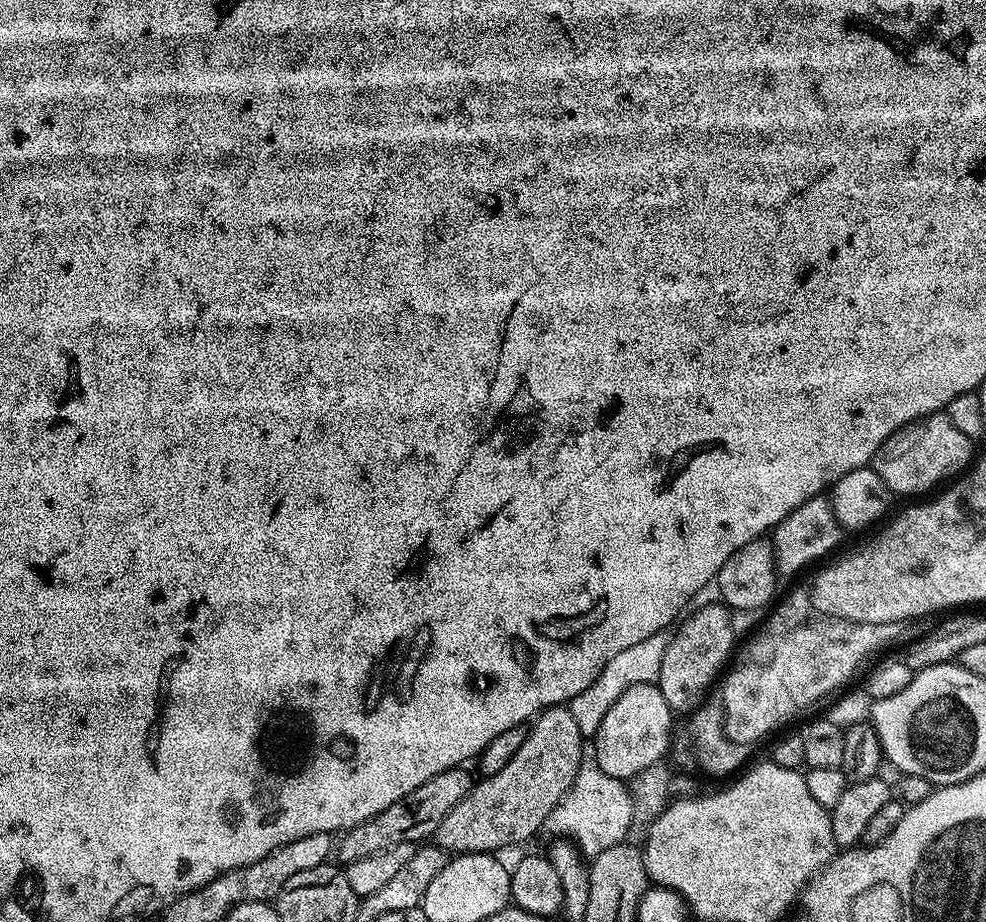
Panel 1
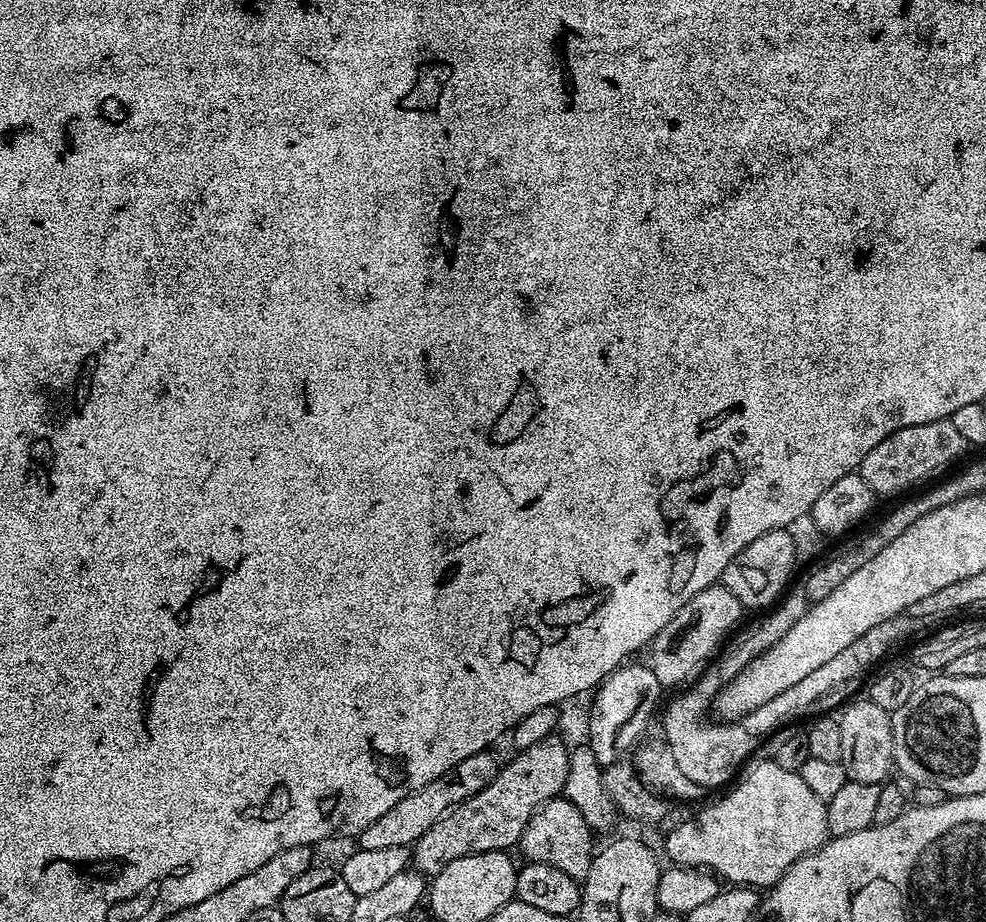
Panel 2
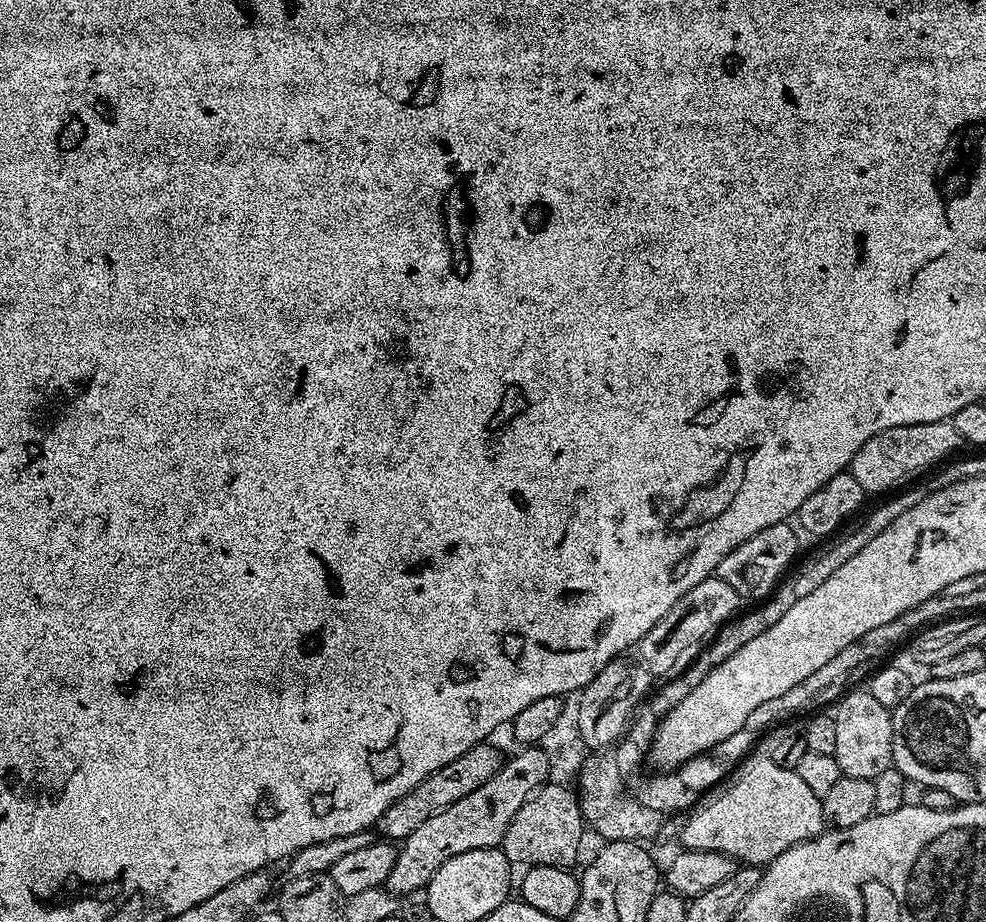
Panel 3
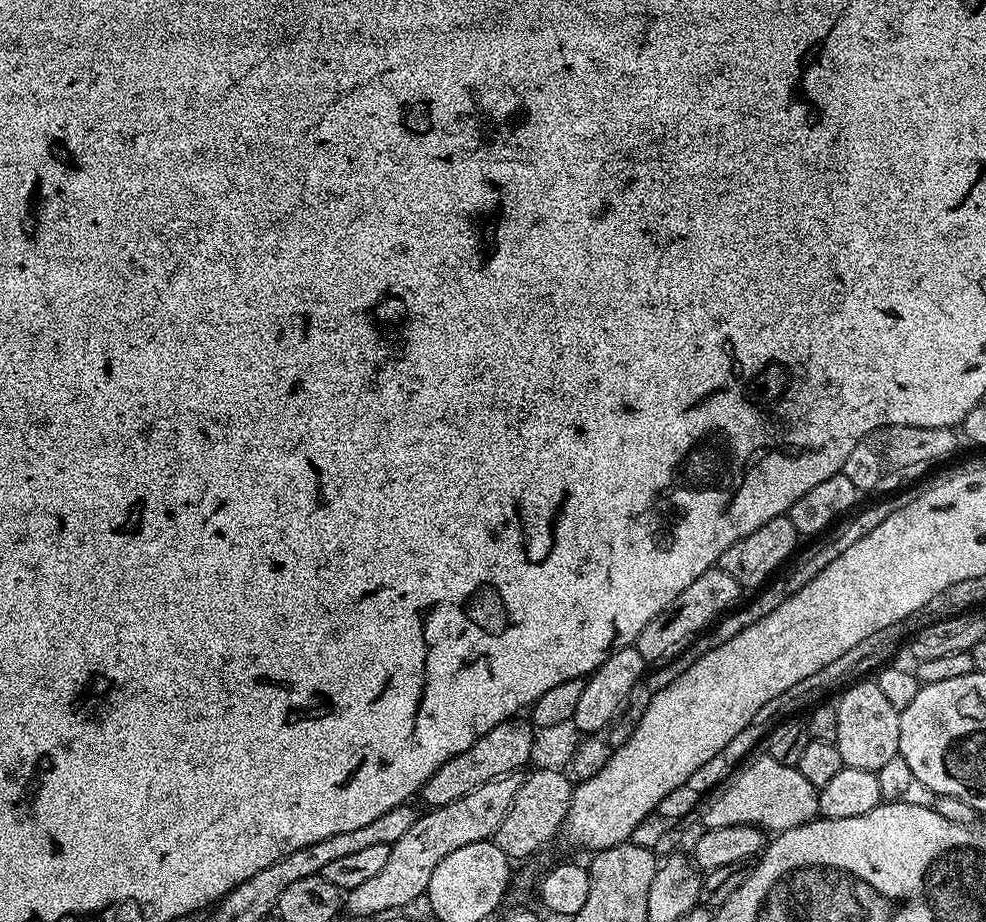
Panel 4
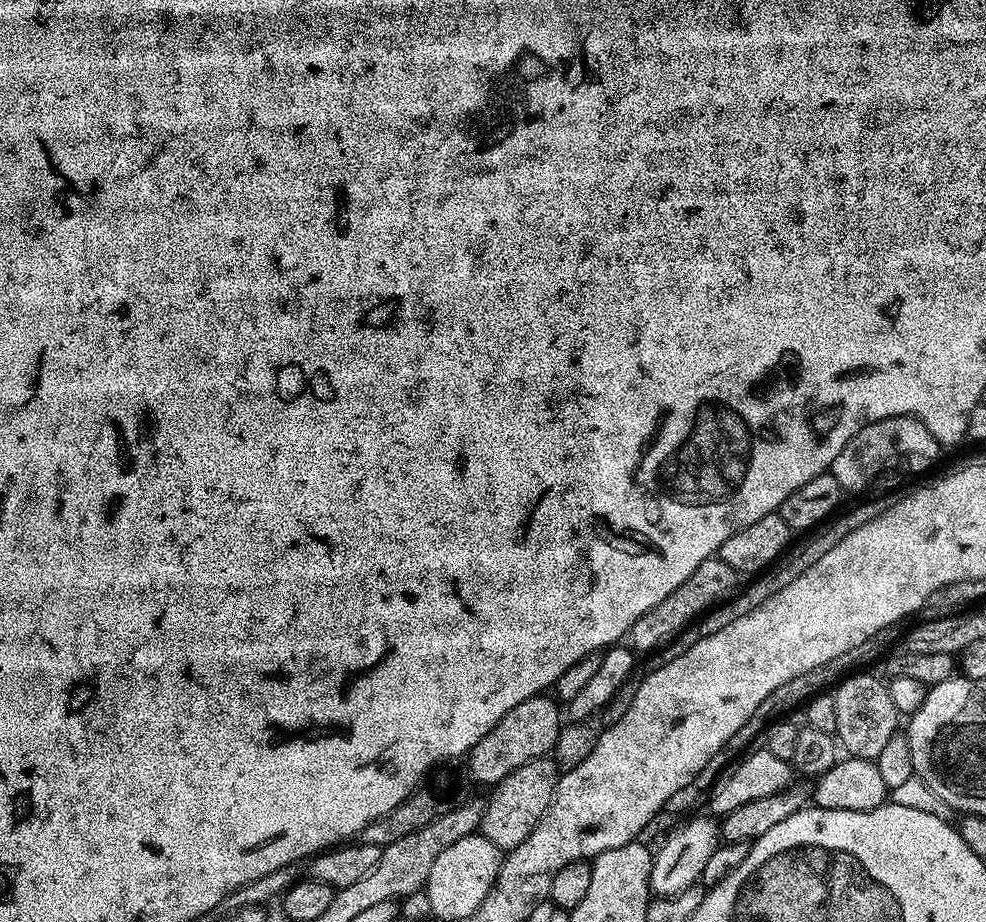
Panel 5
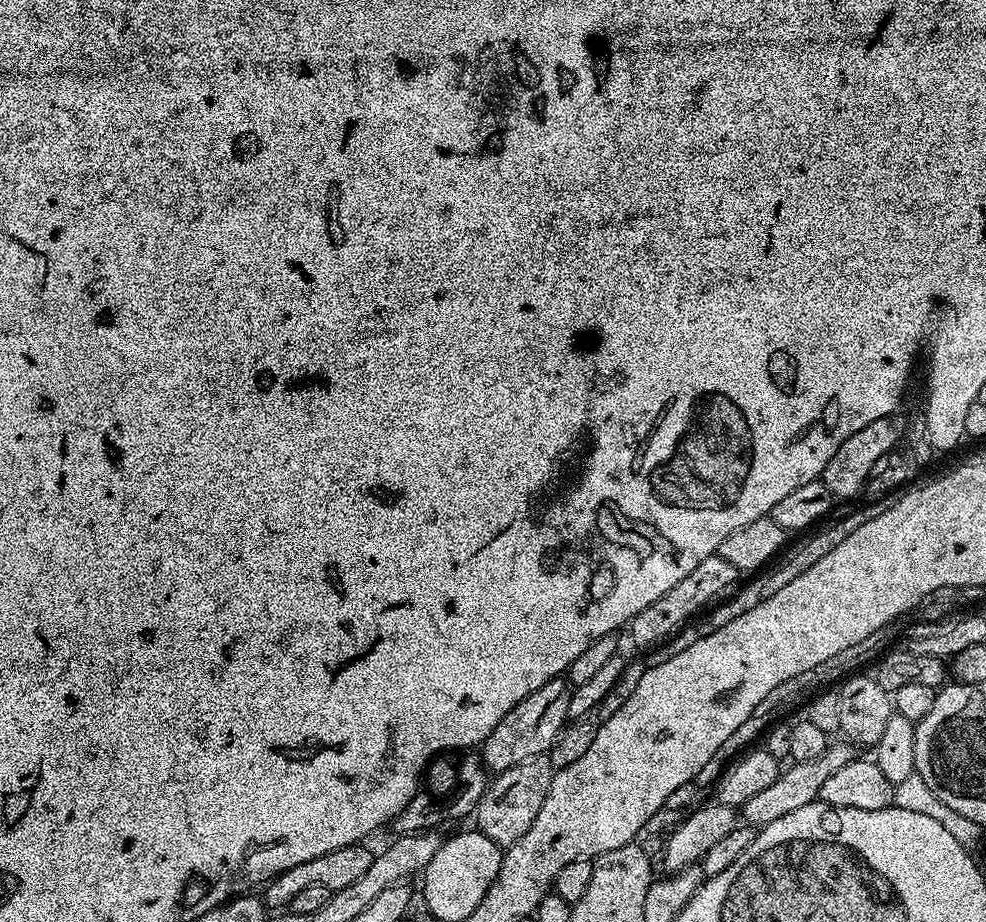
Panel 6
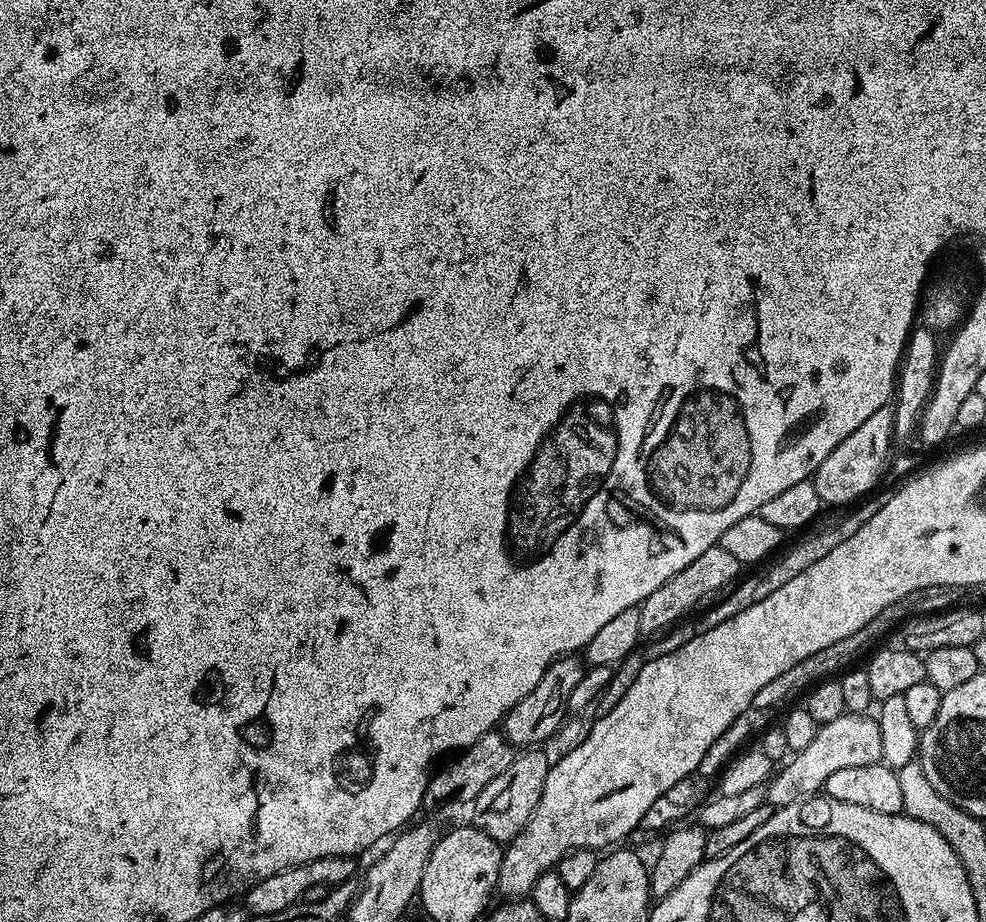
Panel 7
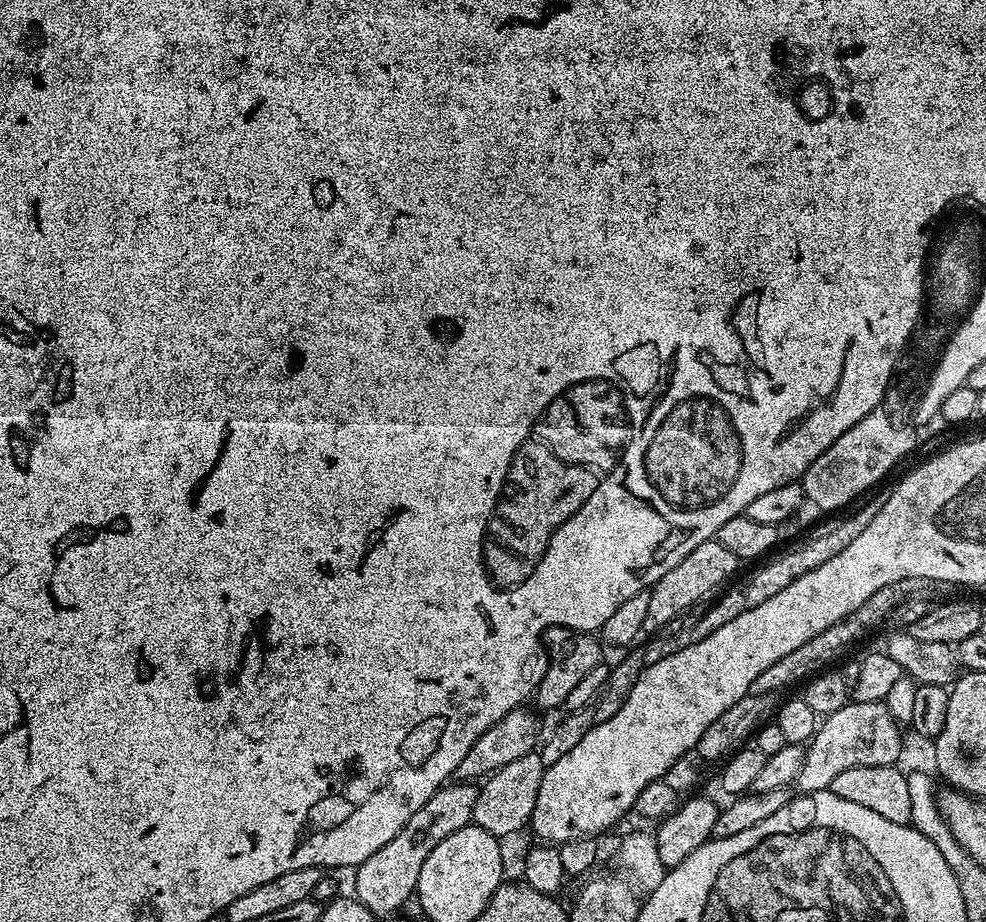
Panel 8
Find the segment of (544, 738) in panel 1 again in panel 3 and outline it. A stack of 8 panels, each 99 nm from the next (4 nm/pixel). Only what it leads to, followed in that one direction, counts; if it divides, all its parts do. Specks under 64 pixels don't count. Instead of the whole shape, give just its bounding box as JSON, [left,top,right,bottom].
[386,746,550,898]

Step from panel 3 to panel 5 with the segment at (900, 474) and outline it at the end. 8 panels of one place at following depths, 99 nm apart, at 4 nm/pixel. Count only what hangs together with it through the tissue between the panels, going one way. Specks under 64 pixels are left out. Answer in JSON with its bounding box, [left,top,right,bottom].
[830,416,942,492]

